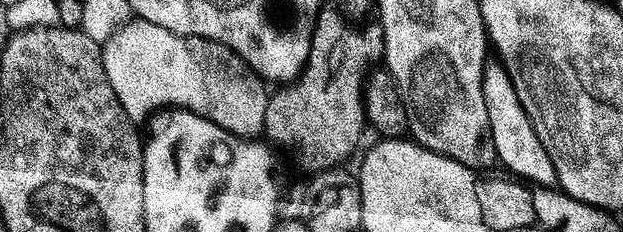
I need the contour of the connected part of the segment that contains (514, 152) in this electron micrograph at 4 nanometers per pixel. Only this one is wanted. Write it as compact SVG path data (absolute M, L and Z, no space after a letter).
M500 63L487 64L484 103L488 103L488 123L492 123L492 139L496 143L501 168L529 184L540 185L544 189L555 188L558 185L556 167L552 167L552 159L548 159L548 151L544 151L544 143L540 143L540 135L536 135L532 119L528 119L520 103L520 95L516 95L516 87L512 87L512 79Z

